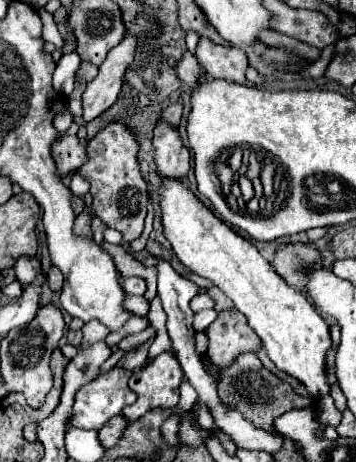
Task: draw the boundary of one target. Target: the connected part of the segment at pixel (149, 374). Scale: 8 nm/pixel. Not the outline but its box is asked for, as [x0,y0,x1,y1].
[121,353,181,423]

